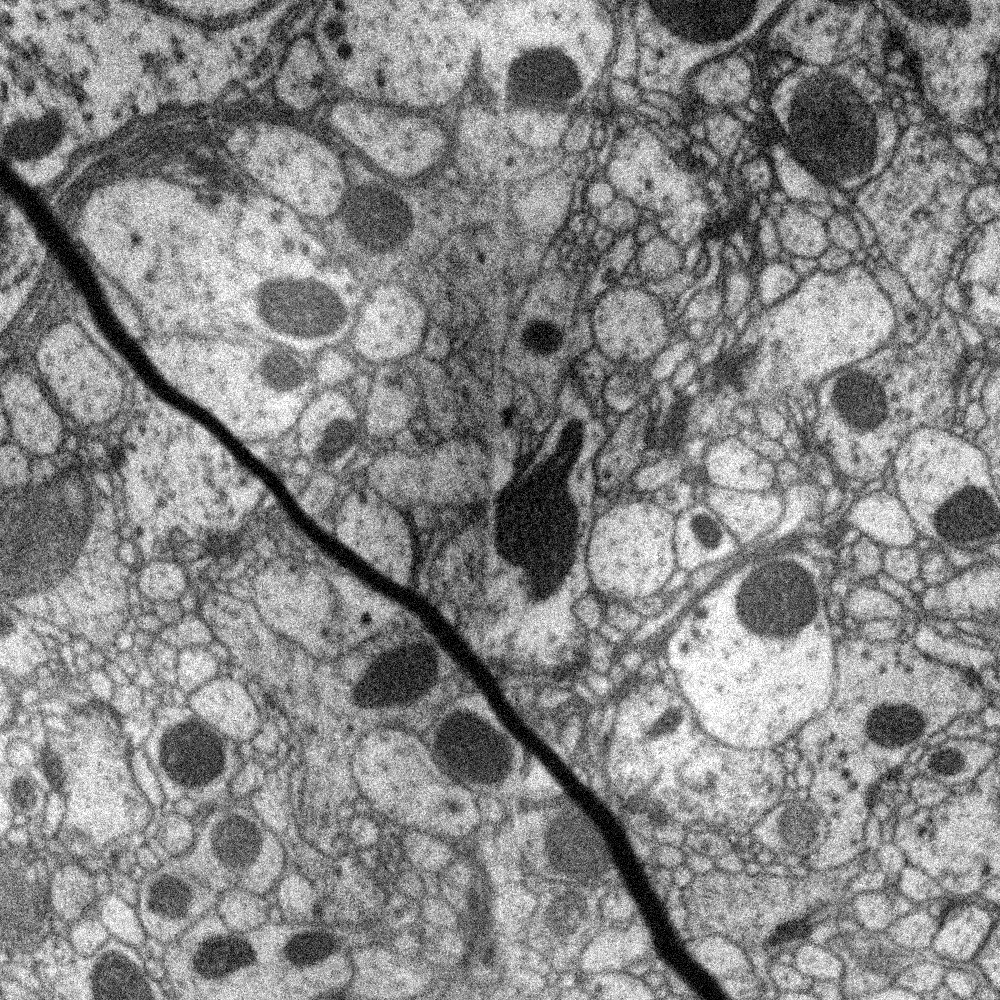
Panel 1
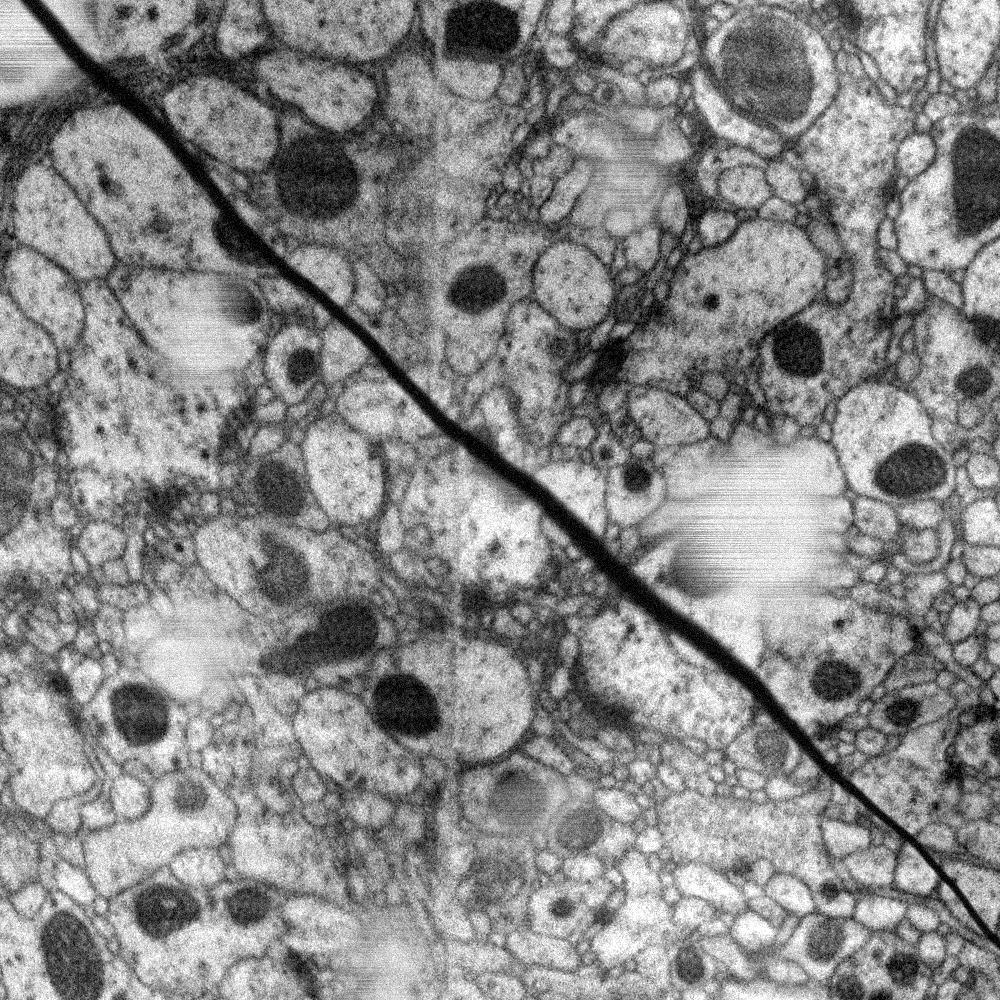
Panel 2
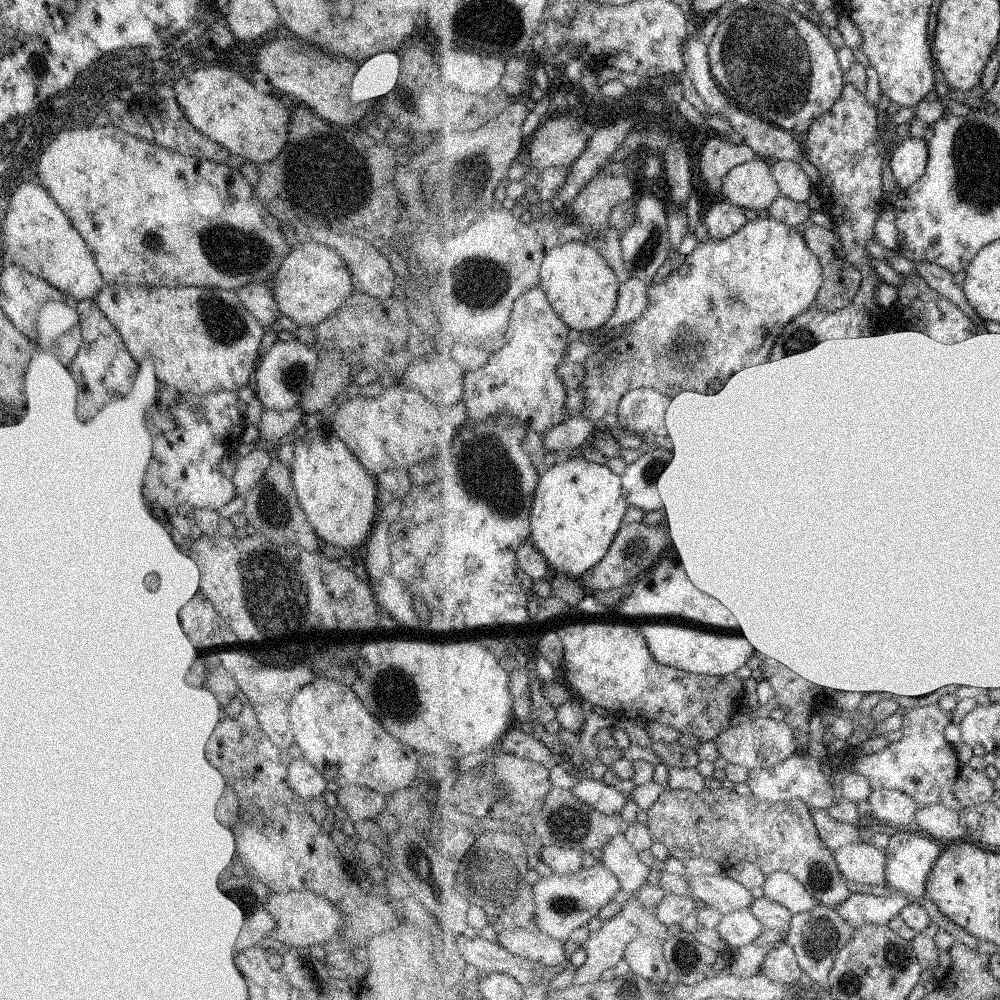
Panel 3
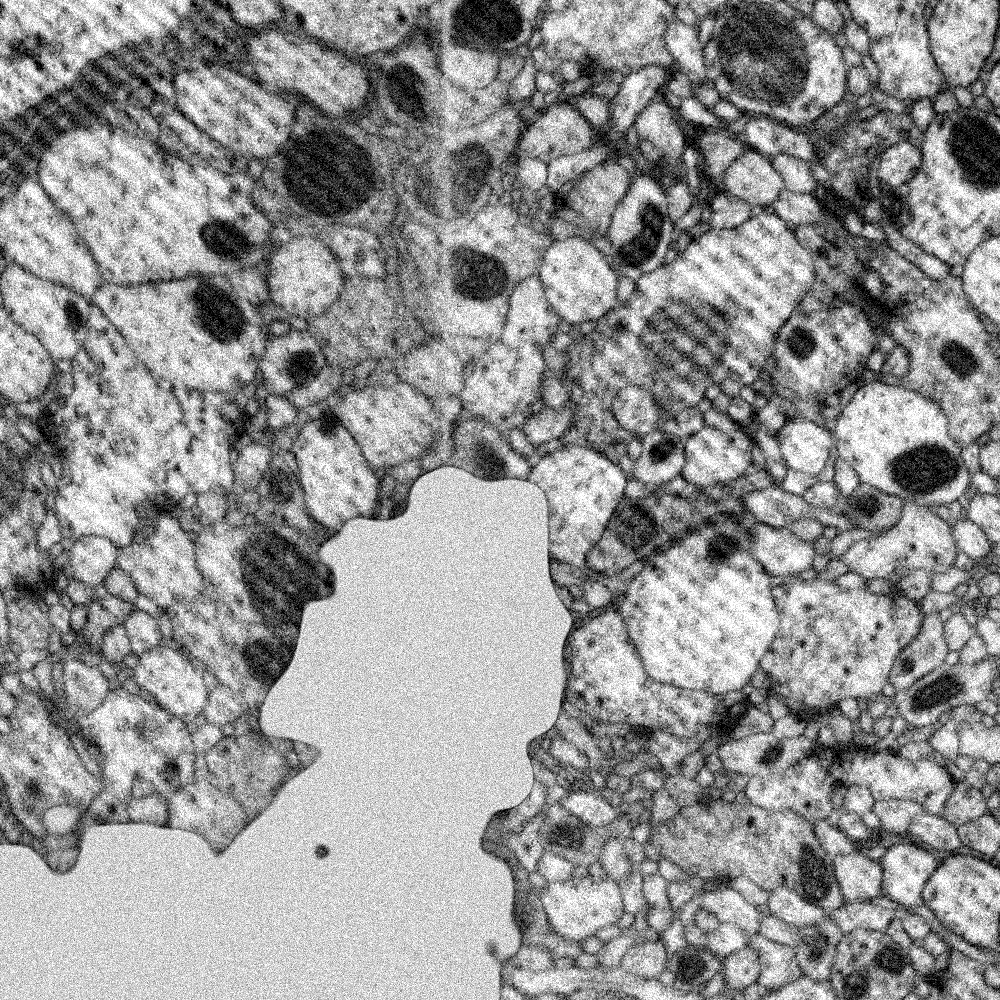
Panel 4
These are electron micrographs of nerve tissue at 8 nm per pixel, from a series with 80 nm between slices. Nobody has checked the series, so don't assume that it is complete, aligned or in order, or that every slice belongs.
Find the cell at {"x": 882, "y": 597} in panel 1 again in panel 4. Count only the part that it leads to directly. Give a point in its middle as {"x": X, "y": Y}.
{"x": 783, "y": 554}

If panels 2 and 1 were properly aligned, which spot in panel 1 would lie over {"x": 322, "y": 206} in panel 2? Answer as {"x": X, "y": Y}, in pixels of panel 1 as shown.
{"x": 385, "y": 248}

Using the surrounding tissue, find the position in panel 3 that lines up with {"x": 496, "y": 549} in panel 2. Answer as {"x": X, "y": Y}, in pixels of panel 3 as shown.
{"x": 480, "y": 584}

